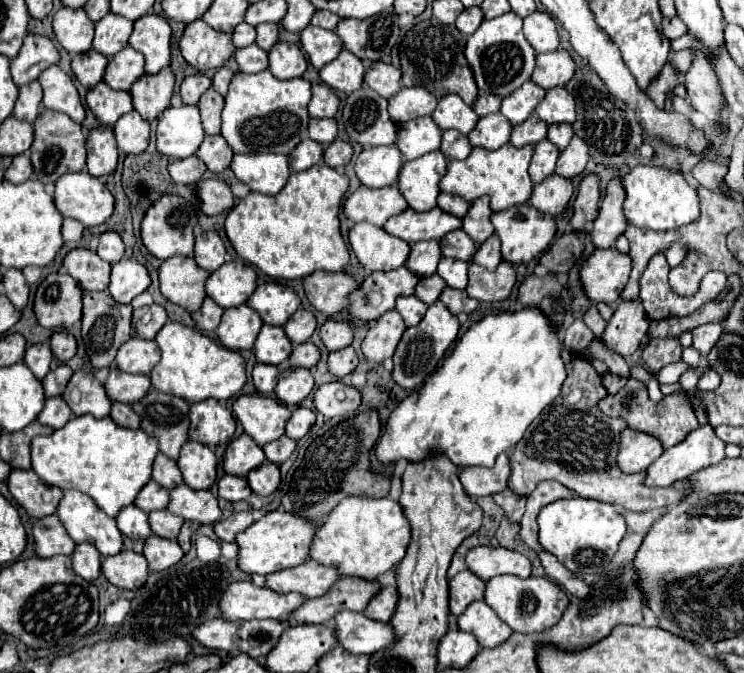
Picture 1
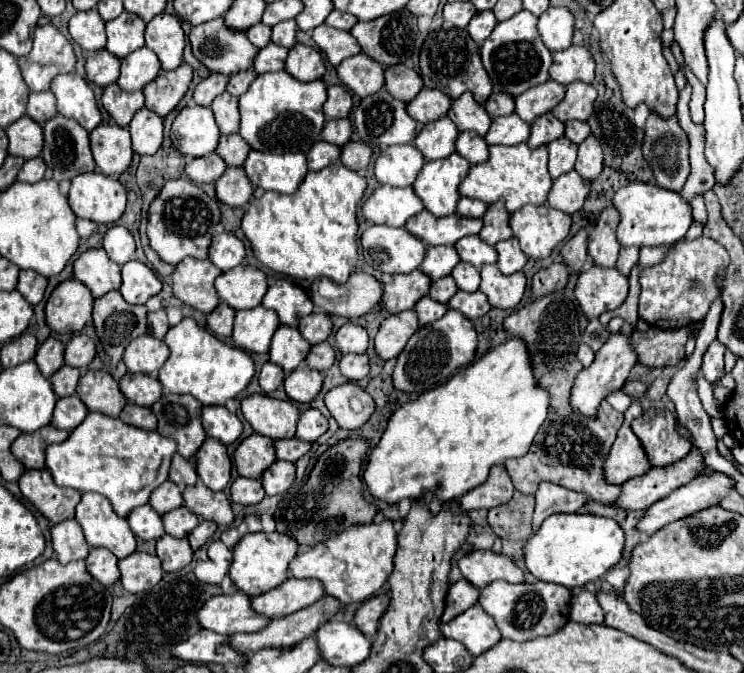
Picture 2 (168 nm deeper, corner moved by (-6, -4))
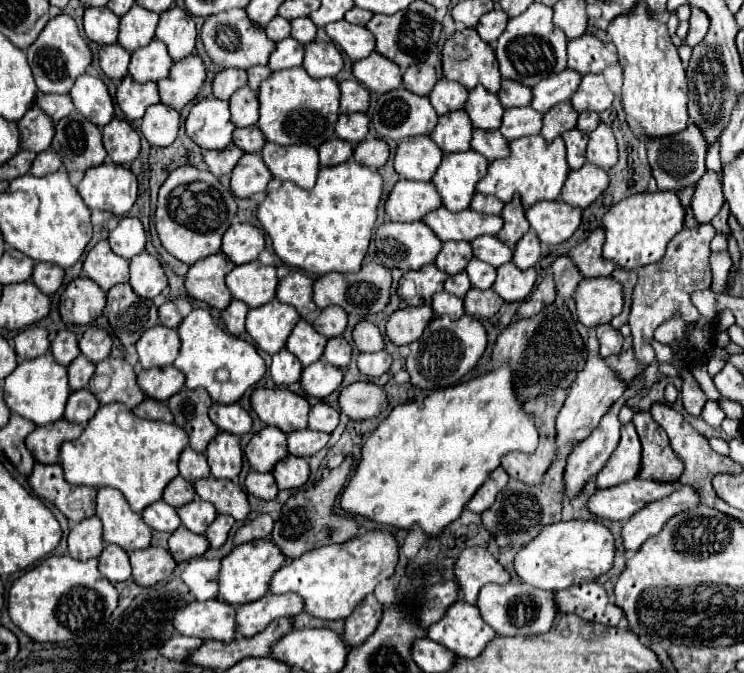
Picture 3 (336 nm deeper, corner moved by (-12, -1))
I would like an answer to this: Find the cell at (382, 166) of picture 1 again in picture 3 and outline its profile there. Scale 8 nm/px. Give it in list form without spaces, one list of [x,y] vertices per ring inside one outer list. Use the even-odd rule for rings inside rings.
[[[412,137],[398,143],[394,155],[394,169],[402,179],[430,181],[442,161],[442,151],[430,137]]]

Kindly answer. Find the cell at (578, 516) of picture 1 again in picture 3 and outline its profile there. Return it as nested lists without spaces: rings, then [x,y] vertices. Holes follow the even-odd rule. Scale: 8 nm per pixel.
[[[582,519],[558,521],[546,525],[546,529],[542,529],[526,547],[516,553],[514,569],[522,577],[522,581],[532,587],[560,591],[570,585],[582,581],[596,581],[598,577],[606,575],[614,565],[614,555],[614,535],[602,523]]]

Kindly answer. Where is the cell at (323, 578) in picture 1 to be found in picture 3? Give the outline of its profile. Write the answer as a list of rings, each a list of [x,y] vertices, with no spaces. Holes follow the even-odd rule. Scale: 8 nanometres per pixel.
[[[282,593],[280,597],[264,595],[258,601],[248,605],[240,605],[236,609],[238,633],[244,637],[252,637],[268,627],[278,617],[296,617],[304,609],[304,601],[296,597],[296,593]]]

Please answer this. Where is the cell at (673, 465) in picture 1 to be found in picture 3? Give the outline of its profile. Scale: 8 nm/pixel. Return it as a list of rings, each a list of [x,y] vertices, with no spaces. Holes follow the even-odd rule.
[[[636,477],[616,487],[598,489],[590,497],[588,509],[604,519],[628,521],[628,517],[632,517],[632,513],[638,513],[644,505],[668,497],[676,489],[676,485],[680,485],[680,481],[674,481],[672,485],[660,485],[660,481]]]

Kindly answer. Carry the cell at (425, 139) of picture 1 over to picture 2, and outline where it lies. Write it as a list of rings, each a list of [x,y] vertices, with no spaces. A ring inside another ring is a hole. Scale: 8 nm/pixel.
[[[444,116],[440,120],[426,124],[424,130],[416,136],[414,146],[422,150],[426,160],[438,160],[456,152],[454,148],[456,138],[458,138],[456,124],[448,116]]]

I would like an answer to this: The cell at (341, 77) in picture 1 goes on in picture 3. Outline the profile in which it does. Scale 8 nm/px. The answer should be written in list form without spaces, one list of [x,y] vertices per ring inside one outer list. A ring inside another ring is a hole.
[[[370,53],[366,59],[354,61],[354,77],[372,93],[382,95],[402,85],[402,71],[396,63],[382,57],[380,53]]]

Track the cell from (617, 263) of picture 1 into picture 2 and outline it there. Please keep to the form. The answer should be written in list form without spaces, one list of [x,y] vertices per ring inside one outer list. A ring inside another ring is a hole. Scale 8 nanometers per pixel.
[[[594,268],[580,272],[574,288],[580,310],[586,318],[598,318],[606,310],[618,308],[628,296],[628,278],[616,268]]]

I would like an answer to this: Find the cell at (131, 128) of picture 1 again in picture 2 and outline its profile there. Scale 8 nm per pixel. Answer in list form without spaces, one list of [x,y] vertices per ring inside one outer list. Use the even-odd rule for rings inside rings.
[[[140,108],[134,114],[128,130],[132,134],[132,148],[138,154],[156,154],[162,146],[164,122],[156,112],[148,108]]]

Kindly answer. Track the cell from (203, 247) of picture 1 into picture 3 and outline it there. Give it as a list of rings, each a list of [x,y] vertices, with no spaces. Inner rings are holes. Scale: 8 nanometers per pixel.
[[[234,223],[224,233],[222,253],[234,265],[244,265],[254,261],[264,249],[264,245],[264,235],[252,223]]]

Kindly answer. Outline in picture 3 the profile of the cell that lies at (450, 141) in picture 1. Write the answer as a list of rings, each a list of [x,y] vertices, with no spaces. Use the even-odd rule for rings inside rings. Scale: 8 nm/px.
[[[474,129],[470,145],[472,145],[474,151],[478,151],[480,155],[484,155],[488,161],[496,161],[496,159],[502,159],[502,157],[510,155],[508,141],[498,131]]]

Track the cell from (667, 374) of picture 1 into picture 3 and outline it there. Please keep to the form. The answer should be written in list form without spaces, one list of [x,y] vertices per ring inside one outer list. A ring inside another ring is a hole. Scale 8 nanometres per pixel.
[[[626,423],[622,425],[622,439],[616,453],[612,453],[612,457],[596,477],[596,487],[604,489],[620,485],[624,481],[634,479],[638,471],[640,471],[640,439],[634,423]]]

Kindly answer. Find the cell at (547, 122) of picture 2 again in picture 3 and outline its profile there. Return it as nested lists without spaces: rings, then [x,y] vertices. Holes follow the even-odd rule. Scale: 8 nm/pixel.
[[[558,103],[548,113],[544,113],[544,125],[542,125],[542,137],[550,143],[556,137],[560,137],[564,131],[570,131],[576,127],[578,113],[572,109],[570,103]]]

